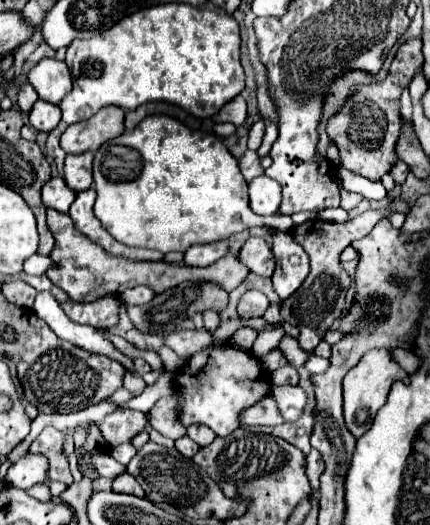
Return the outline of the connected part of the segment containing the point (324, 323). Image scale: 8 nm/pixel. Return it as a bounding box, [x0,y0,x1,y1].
[282,197,410,351]

